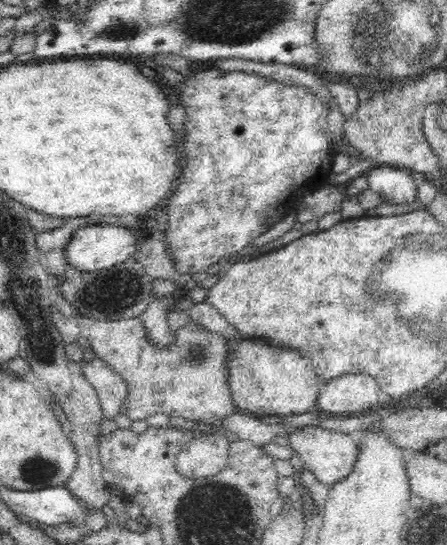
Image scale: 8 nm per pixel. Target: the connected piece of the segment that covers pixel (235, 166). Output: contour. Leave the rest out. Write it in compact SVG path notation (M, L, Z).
M207 69L201 72L193 72L190 75L187 75L187 79L185 83L183 83L181 87L181 103L185 105L185 113L186 119L184 123L184 131L182 135L182 141L185 141L183 145L180 145L182 157L185 157L185 163L181 163L181 165L185 165L183 167L183 171L181 171L181 177L179 177L179 187L174 187L175 191L168 196L168 203L165 204L167 213L168 213L168 223L166 226L165 240L167 240L167 252L169 252L169 258L173 259L175 262L175 268L179 273L190 273L195 275L196 273L204 274L204 271L213 265L213 263L227 263L231 259L236 259L239 251L243 249L243 247L247 247L249 243L251 243L256 237L259 235L263 235L268 229L271 229L275 223L279 220L286 217L286 215L294 208L295 202L301 198L307 191L314 191L315 189L327 183L329 175L332 173L332 164L334 161L333 155L331 155L330 143L331 143L331 131L328 123L328 110L324 108L324 105L320 102L320 99L316 96L314 89L309 89L308 87L297 87L296 85L283 85L279 81L273 81L266 77L261 77L257 74L250 73L241 73L241 72L226 72L219 71L217 69Z

